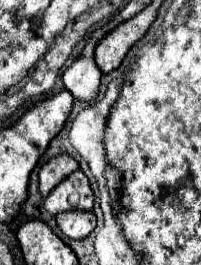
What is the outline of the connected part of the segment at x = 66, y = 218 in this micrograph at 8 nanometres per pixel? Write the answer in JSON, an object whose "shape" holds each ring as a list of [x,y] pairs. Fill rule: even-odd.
{"shape":[[[65,211],[59,213],[57,225],[61,233],[69,239],[85,239],[95,229],[95,213],[93,211]]]}

